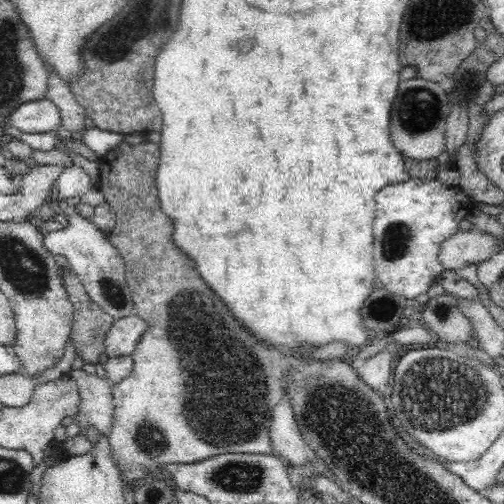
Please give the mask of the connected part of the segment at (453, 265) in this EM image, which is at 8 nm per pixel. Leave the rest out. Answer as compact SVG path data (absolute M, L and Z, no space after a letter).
M472 228L459 230L447 238L439 248L438 261L443 270L458 270L488 260L500 248L503 239L494 239Z

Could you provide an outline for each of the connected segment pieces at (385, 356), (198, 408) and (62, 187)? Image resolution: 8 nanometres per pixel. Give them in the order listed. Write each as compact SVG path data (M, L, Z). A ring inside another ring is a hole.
M392 348L381 350L366 362L362 362L358 367L358 374L362 374L362 378L366 378L364 382L370 382L370 386L374 386L374 390L382 390L382 394L390 396L390 390L392 390L390 388L392 386L392 367L395 358Z
M148 140L139 145L132 146L122 141L116 148L107 152L102 158L98 159L100 168L101 185L99 190L104 194L104 201L115 210L116 224L114 230L107 236L118 252L125 260L125 280L129 284L133 307L135 314L146 322L146 330L139 335L135 344L134 352L130 354L132 361L132 372L130 376L121 380L113 387L114 420L112 430L109 434L109 443L111 446L110 456L122 474L124 479L125 491L130 490L130 486L148 480L155 475L162 474L162 466L186 465L206 458L218 456L218 454L238 453L238 454L267 454L276 455L273 451L271 438L269 435L269 426L271 421L271 412L274 406L281 401L282 398L282 354L278 350L268 350L266 346L258 344L240 324L230 315L230 311L226 309L226 305L222 303L222 299L218 295L210 291L210 286L200 278L197 268L195 268L192 259L186 257L186 254L178 250L172 242L173 222L170 217L160 210L158 205L158 195L156 194L156 170L158 166L158 145Z
M66 167L56 180L59 202L75 203L95 186L90 176L80 167Z

